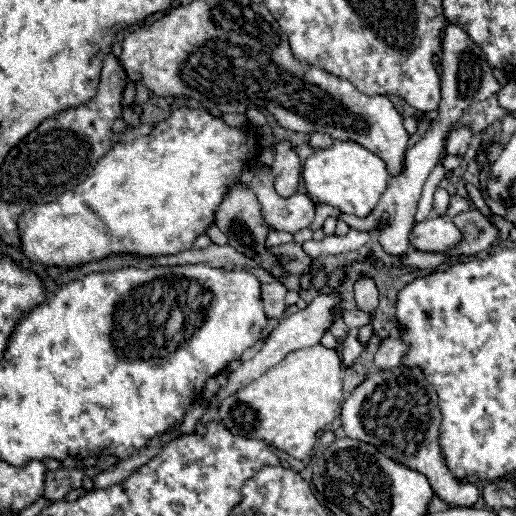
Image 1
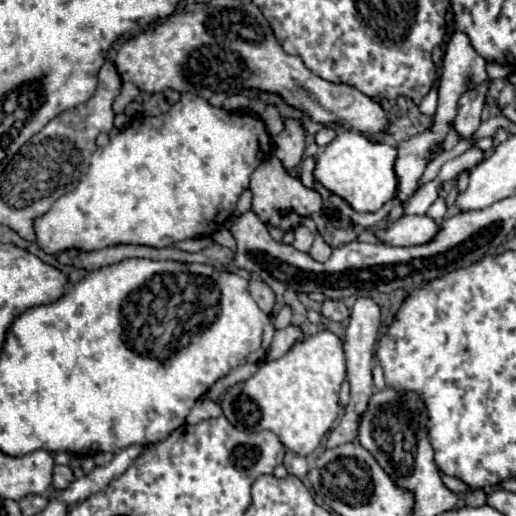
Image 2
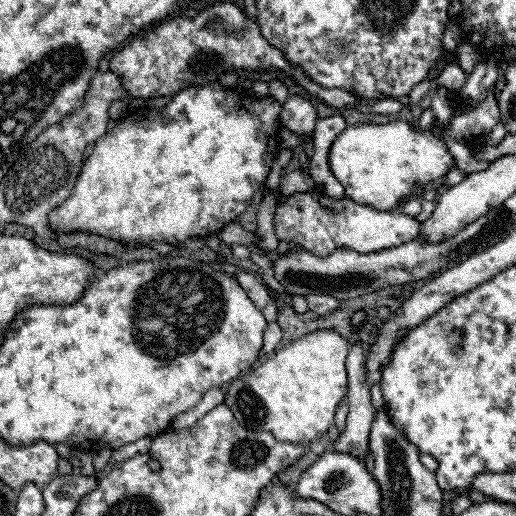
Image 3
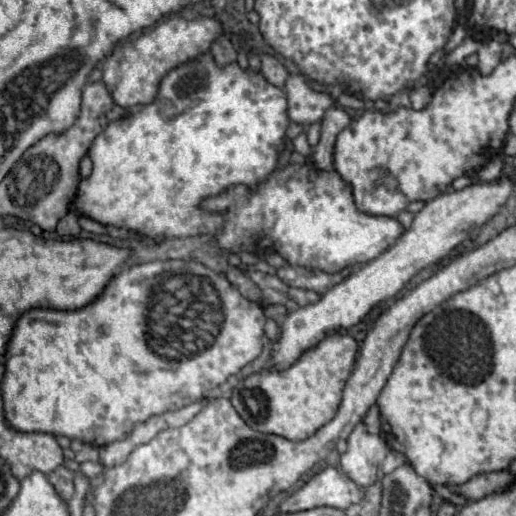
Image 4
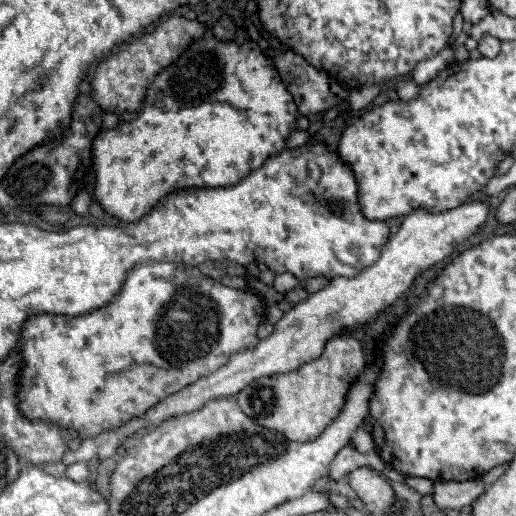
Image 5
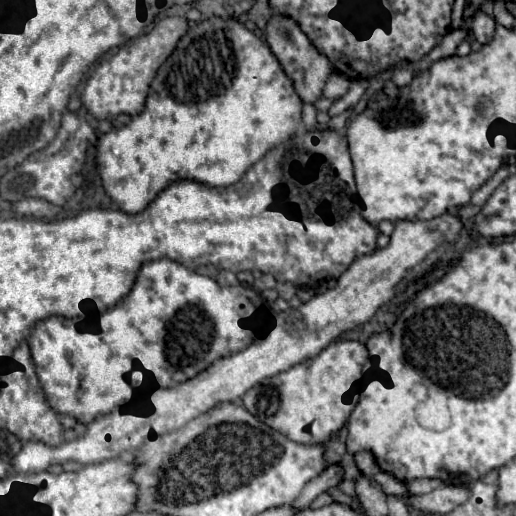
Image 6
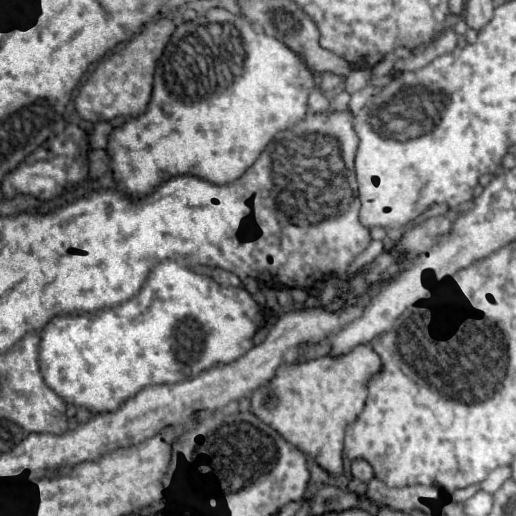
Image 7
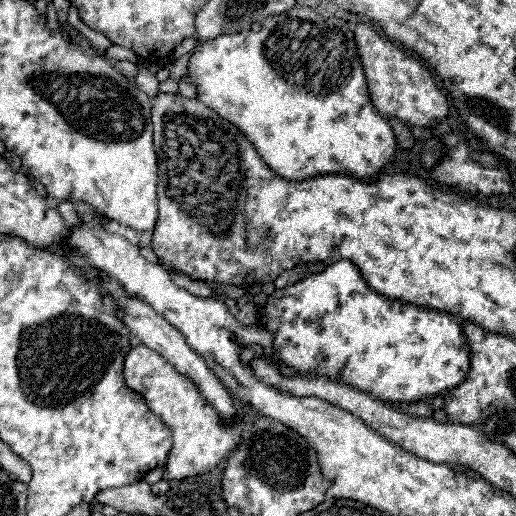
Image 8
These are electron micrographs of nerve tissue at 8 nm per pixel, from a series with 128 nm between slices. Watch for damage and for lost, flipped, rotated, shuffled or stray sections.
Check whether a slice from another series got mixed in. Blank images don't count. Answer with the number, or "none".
none

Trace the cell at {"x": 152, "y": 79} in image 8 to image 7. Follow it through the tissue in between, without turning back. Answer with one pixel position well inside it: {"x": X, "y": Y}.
{"x": 357, "y": 104}

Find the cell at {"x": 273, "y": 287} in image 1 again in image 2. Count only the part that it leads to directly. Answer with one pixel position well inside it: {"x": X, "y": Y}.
{"x": 264, "y": 295}

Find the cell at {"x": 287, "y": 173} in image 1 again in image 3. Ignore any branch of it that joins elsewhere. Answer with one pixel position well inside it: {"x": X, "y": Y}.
{"x": 298, "y": 115}

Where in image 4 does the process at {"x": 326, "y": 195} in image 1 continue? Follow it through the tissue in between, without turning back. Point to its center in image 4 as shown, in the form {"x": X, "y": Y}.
{"x": 420, "y": 153}

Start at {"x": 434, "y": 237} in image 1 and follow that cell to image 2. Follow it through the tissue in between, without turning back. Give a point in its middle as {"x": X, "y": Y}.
{"x": 408, "y": 231}

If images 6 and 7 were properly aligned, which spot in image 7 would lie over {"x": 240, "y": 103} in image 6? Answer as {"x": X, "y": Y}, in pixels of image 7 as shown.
{"x": 240, "y": 103}

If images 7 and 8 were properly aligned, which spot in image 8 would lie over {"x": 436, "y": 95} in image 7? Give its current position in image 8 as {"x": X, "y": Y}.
{"x": 79, "y": 95}

